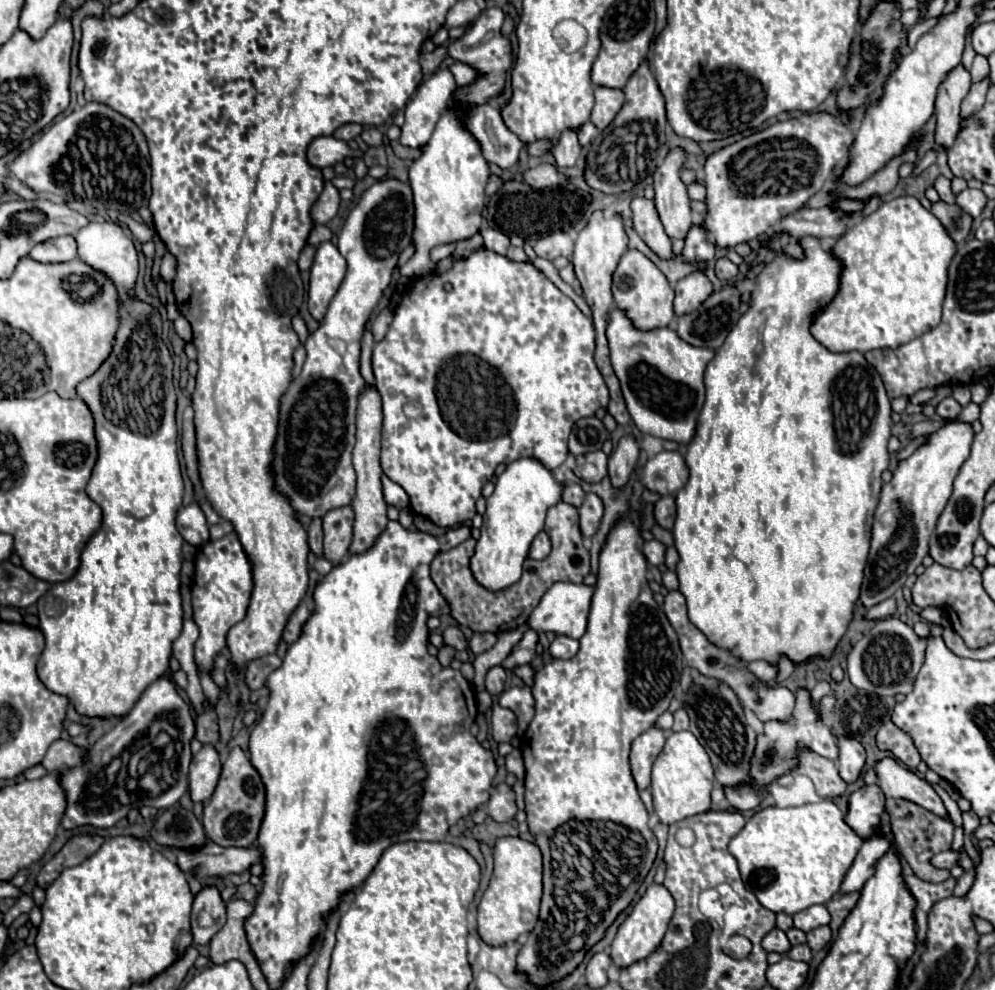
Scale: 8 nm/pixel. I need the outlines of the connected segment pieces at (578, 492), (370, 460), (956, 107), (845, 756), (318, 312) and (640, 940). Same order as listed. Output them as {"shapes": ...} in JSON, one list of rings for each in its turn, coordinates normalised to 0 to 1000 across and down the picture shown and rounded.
{"shapes":[[[[569,489],[567,491],[567,499],[565,499],[565,505],[567,507],[571,507],[571,509],[575,509],[575,511],[583,511],[585,507],[587,507],[587,495],[581,491],[581,489]]],[[[366,390],[362,402],[360,402],[360,414],[358,414],[358,451],[354,459],[354,469],[358,475],[358,499],[354,503],[356,513],[356,543],[352,549],[352,558],[364,558],[370,556],[380,539],[388,533],[388,507],[384,501],[384,471],[382,471],[382,432],[384,432],[384,402],[378,394],[378,390]]],[[[963,65],[959,71],[955,71],[955,75],[951,75],[947,85],[943,87],[943,95],[939,103],[941,117],[943,117],[941,143],[949,149],[955,149],[963,137],[965,103],[973,95],[975,85],[977,85],[975,73],[967,65]]],[[[840,743],[842,749],[842,780],[850,790],[858,790],[868,776],[870,760],[862,747],[850,745],[850,743]]],[[[334,244],[320,246],[310,285],[310,315],[318,325],[326,323],[330,307],[344,287],[346,277],[348,261],[344,261],[340,251]]],[[[653,893],[647,901],[647,905],[637,913],[631,927],[621,935],[619,947],[613,954],[613,966],[621,978],[629,978],[641,970],[651,968],[665,952],[667,941],[671,937],[671,931],[677,923],[677,907],[667,897],[667,893]]]]}

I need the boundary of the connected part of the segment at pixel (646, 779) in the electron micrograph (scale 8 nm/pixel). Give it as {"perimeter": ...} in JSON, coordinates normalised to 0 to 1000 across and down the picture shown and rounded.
{"perimeter":[[[653,735],[647,741],[643,741],[635,749],[633,760],[633,774],[635,774],[635,786],[641,794],[641,798],[647,798],[653,794],[653,778],[657,772],[657,766],[665,760],[669,741],[661,735]]]}

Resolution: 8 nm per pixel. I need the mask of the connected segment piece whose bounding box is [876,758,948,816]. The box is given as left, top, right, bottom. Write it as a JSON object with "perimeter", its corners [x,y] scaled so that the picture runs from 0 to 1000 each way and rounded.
{"perimeter":[[[901,766],[882,768],[880,784],[882,784],[882,794],[886,796],[886,800],[890,804],[921,810],[943,824],[953,822],[945,804],[939,800],[939,796],[929,786],[925,786],[919,778],[911,776],[907,770],[903,770]]]}

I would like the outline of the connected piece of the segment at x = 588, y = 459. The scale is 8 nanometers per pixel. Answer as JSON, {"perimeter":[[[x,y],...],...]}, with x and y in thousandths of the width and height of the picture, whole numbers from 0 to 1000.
{"perimeter":[[[605,455],[587,459],[579,469],[577,477],[589,487],[603,487],[611,479],[611,461]]]}

